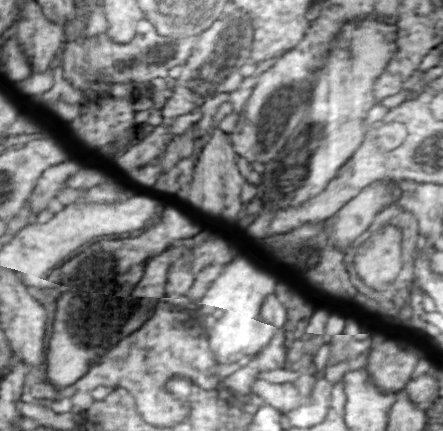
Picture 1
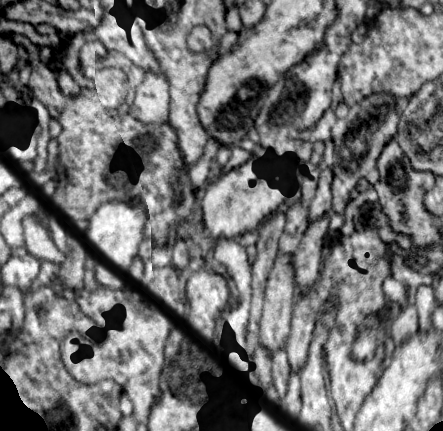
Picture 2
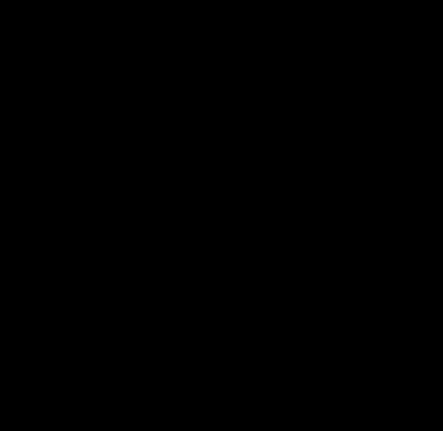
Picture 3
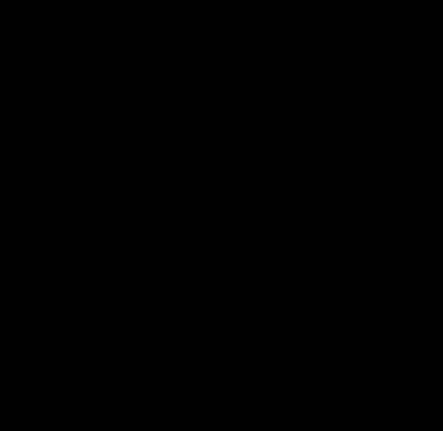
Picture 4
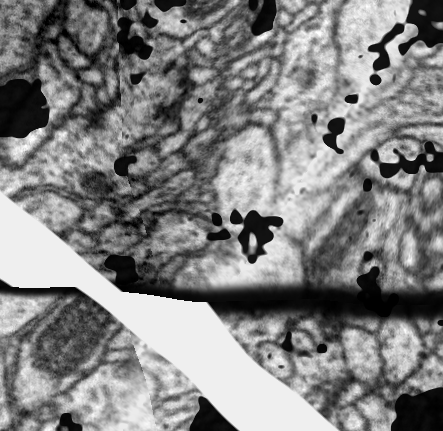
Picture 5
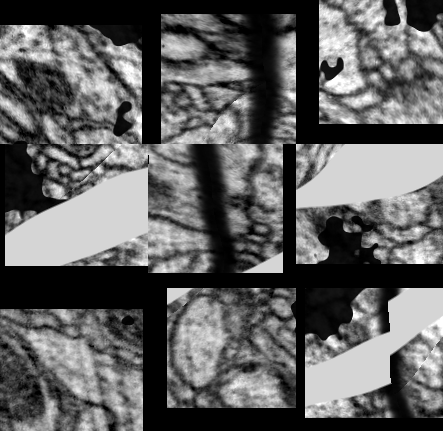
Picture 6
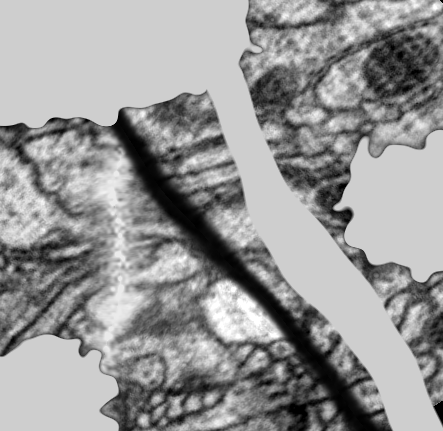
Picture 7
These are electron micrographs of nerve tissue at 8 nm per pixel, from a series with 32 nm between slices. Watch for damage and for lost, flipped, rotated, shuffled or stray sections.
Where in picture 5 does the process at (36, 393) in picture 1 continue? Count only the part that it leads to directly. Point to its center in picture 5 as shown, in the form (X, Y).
(27, 428)

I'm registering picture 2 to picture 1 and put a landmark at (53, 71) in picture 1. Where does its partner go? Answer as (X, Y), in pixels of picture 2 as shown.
(429, 285)

